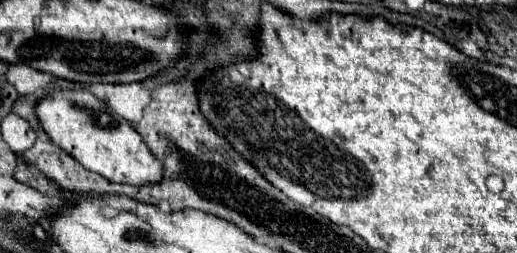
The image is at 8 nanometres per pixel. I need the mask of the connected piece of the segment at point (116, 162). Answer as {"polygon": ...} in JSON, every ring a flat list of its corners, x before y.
{"polygon":[[86,87,60,89,36,105,38,119,50,139,64,151,70,151,86,169,100,173,114,183,156,185,164,179,162,163,152,155,144,139,130,123,124,123,106,103,100,103]]}

